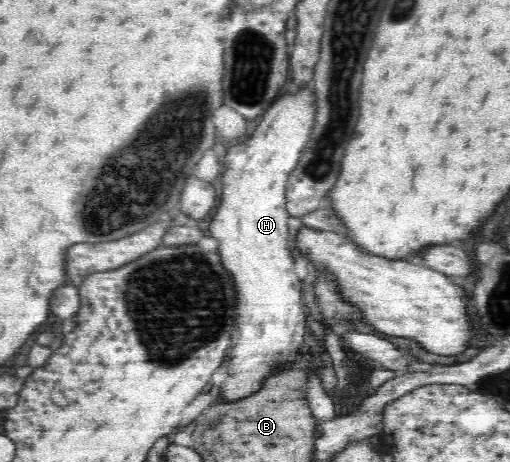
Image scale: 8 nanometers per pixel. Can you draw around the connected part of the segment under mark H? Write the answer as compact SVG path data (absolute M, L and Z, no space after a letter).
M309 86L300 87L296 93L286 93L279 97L267 112L252 135L242 144L229 147L222 156L221 181L222 198L216 208L216 214L209 226L211 238L217 243L217 251L224 267L234 276L238 290L238 330L240 340L234 348L234 360L230 364L230 378L220 386L222 396L228 401L240 400L250 396L261 387L263 380L284 364L296 360L298 350L302 348L302 338L306 330L306 314L302 303L301 280L296 275L294 257L291 255L290 230L288 229L288 209L286 209L286 184L291 173L302 158L302 152L312 136L316 98Z

